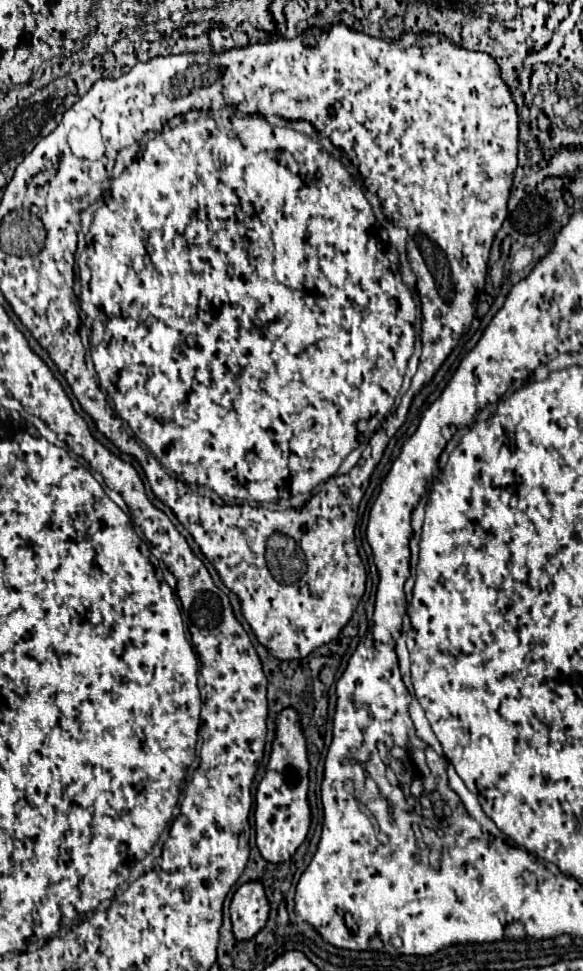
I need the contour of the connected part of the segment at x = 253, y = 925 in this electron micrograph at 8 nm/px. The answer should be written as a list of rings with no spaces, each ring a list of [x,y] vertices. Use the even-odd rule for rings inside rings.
[[[246,883],[238,887],[230,903],[232,933],[238,941],[252,939],[268,921],[270,905],[264,895],[262,883]]]

